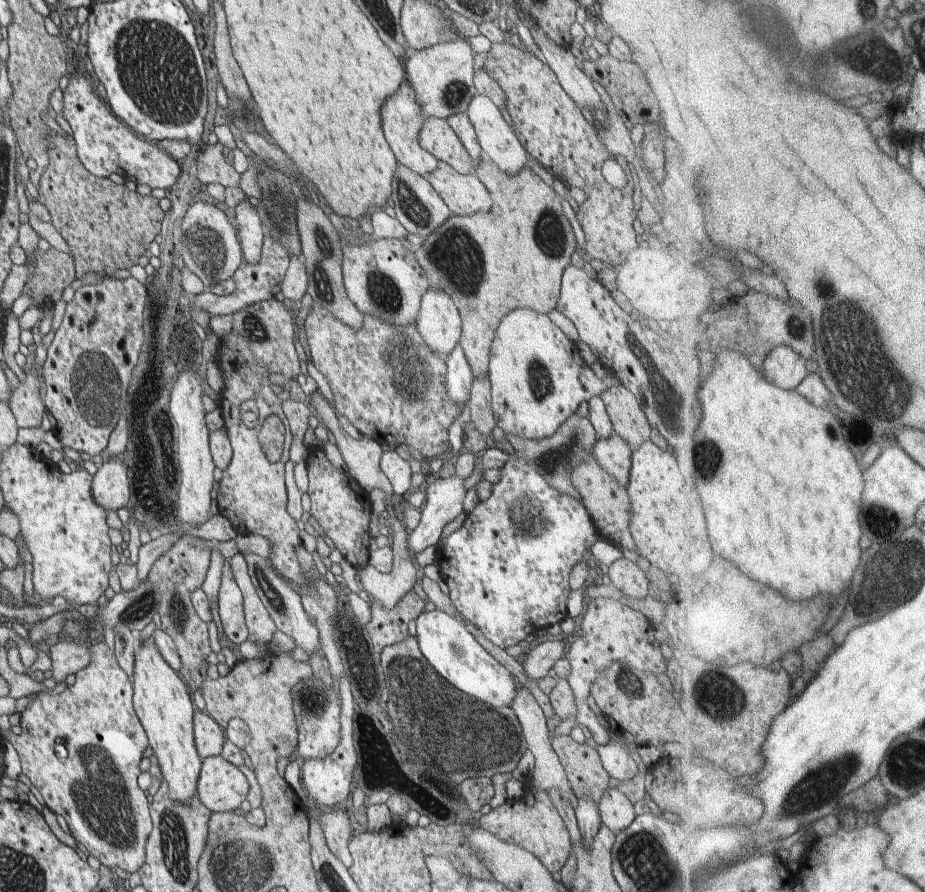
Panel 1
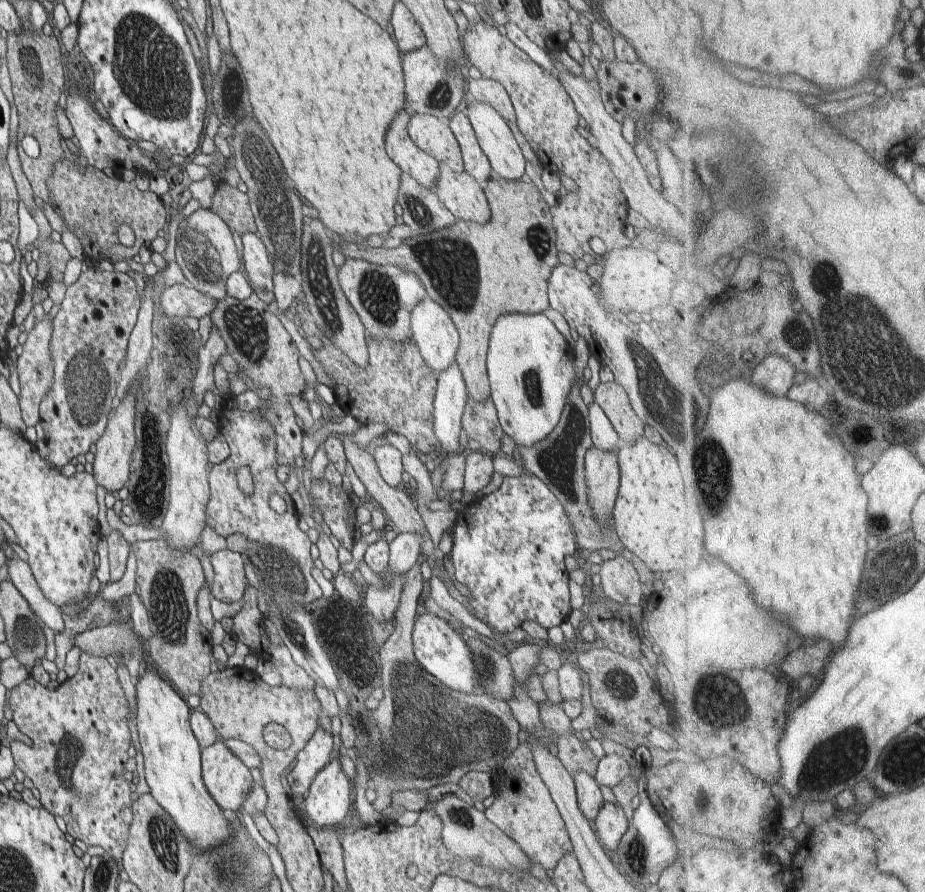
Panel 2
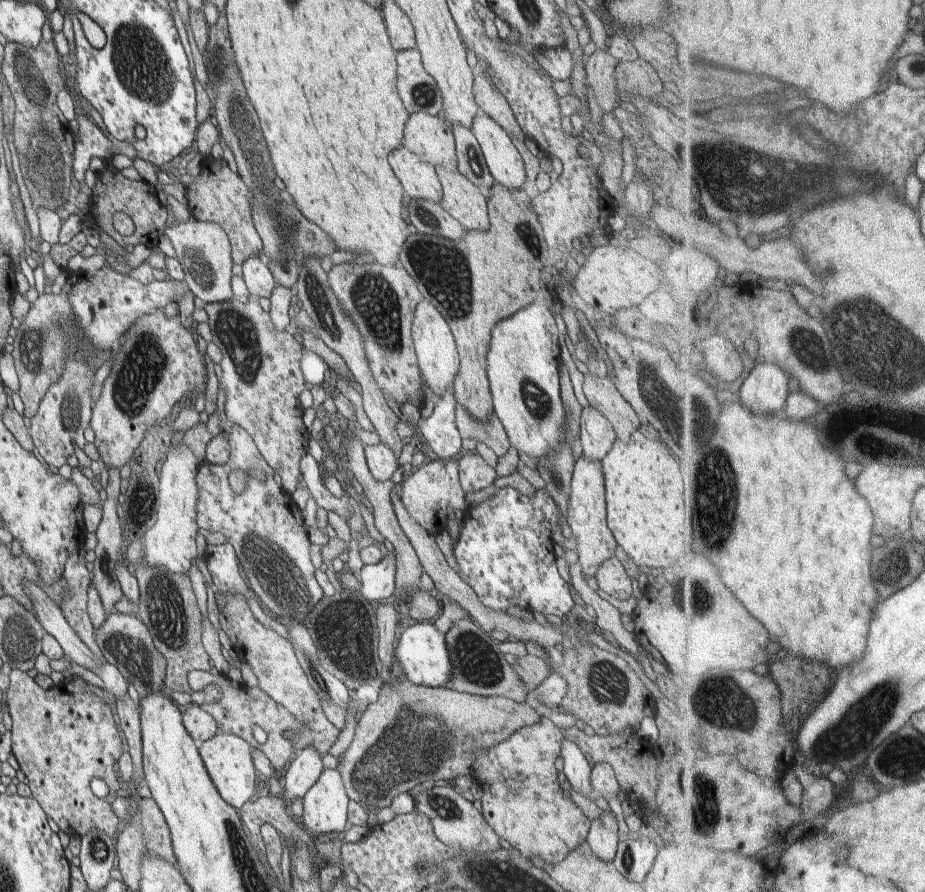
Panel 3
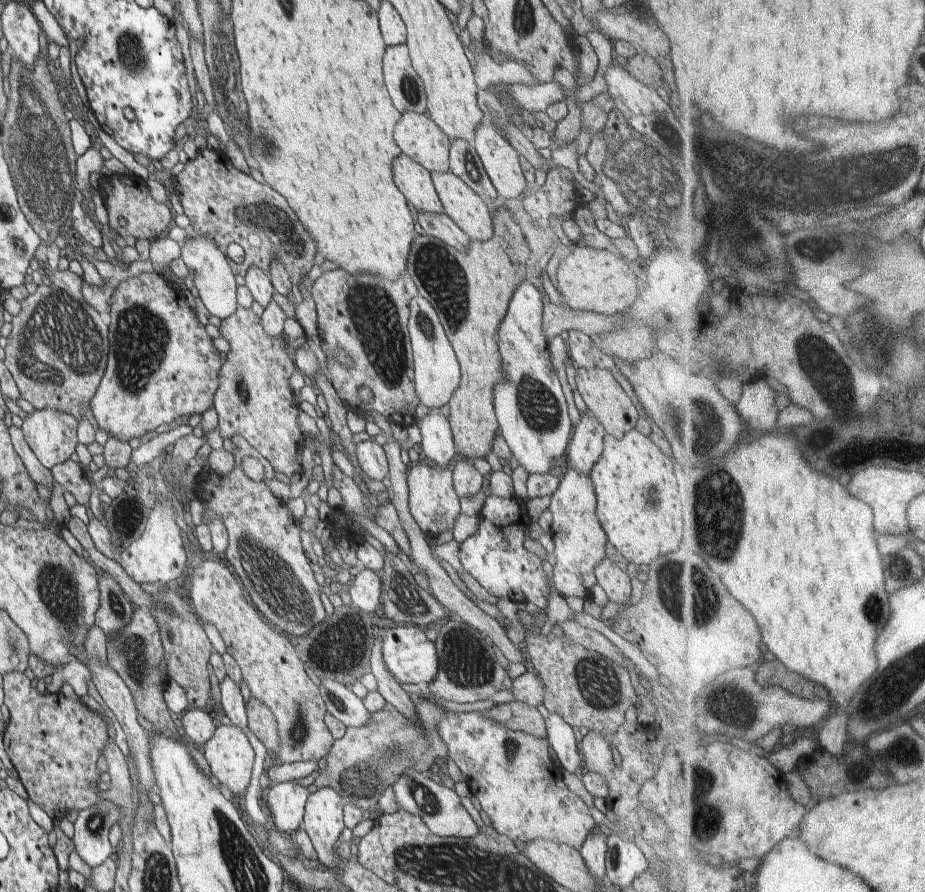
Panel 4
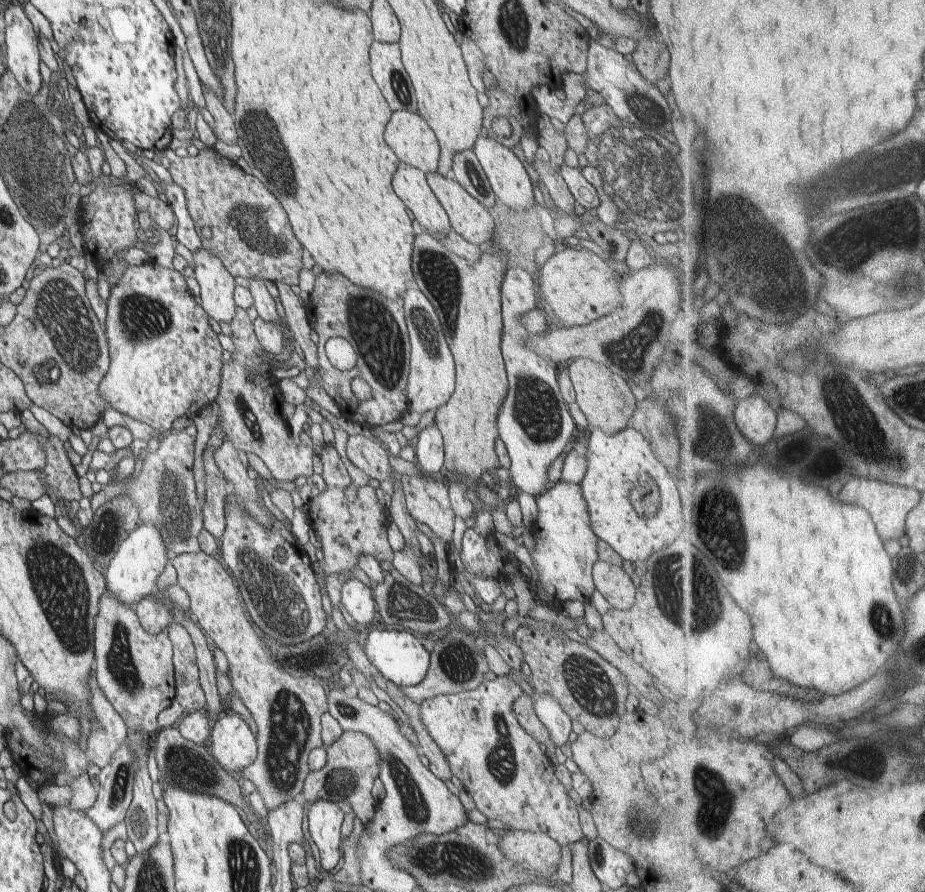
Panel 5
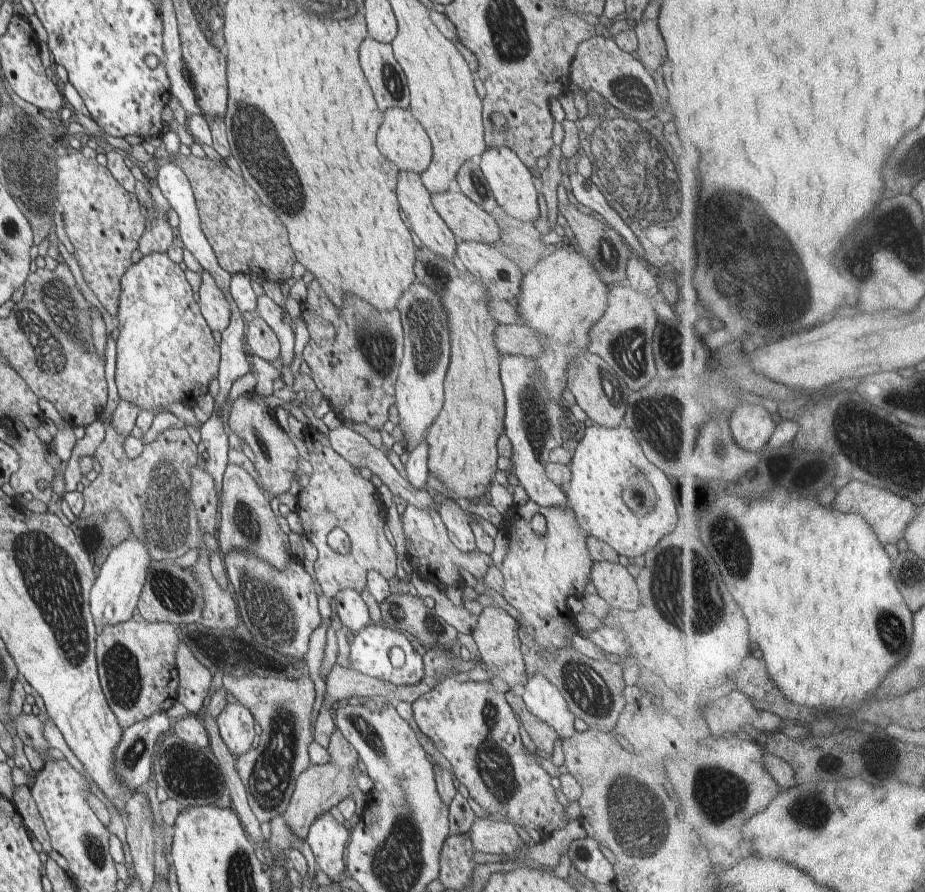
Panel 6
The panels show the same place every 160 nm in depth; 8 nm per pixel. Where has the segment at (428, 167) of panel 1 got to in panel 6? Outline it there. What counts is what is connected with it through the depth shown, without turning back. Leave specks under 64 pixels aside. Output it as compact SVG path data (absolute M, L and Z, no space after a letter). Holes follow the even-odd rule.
M399 171L397 182L397 199L406 215L404 218L405 222L410 224L409 226L412 226L412 230L418 235L423 246L428 247L432 252L435 252L442 258L448 260L455 259L457 261L456 247L458 242L455 240L455 236L452 234L450 228L448 228L448 225L434 208L431 201L431 194L422 182L421 173Z

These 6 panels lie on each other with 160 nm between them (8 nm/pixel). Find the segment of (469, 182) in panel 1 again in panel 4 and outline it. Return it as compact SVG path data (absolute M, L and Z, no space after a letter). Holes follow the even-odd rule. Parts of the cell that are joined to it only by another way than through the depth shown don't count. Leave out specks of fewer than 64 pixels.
M432 171L431 178L444 213L471 241L488 241L493 236L493 223L483 199L453 173Z

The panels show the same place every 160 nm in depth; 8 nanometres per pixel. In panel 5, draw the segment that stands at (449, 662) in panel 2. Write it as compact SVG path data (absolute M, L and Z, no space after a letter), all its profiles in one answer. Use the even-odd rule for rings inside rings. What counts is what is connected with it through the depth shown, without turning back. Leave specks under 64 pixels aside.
M369 628L365 653L372 668L380 671L389 681L399 687L417 685L424 680L430 666L431 653L422 645L421 636L410 630L374 630Z

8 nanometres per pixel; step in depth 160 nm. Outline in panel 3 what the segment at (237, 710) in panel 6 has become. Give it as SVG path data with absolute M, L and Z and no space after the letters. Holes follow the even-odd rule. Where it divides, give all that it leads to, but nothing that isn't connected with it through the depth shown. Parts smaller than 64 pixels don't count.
M220 731L210 740L198 746L204 766L220 793L220 796L237 812L250 800L257 798L259 775L252 763L252 747L240 736L232 732Z

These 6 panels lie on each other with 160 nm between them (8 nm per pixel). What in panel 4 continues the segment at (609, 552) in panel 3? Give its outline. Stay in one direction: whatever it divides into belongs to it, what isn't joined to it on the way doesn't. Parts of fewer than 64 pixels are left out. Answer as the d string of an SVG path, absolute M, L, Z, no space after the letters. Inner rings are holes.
M567 467L559 486L551 496L550 512L553 514L551 533L556 548L556 565L551 584L564 596L583 599L597 583L594 569L606 558L607 536L597 517L597 494L589 474Z

